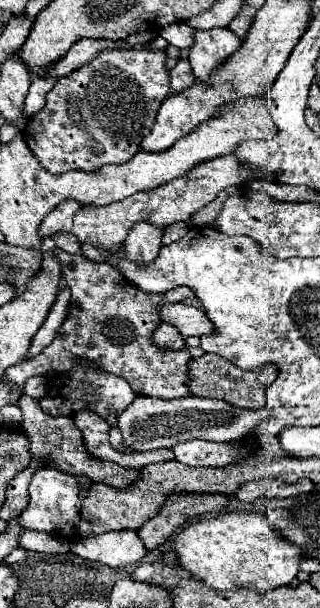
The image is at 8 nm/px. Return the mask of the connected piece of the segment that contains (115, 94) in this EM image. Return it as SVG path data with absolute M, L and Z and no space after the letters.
M127 49L125 51L103 51L97 59L89 61L81 69L61 77L57 85L49 91L45 107L31 115L27 127L23 131L23 139L37 155L39 163L51 173L65 173L69 169L95 171L107 163L125 163L129 161L143 141L151 133L157 111L171 93L169 73L165 69L165 51L149 51L149 49Z

